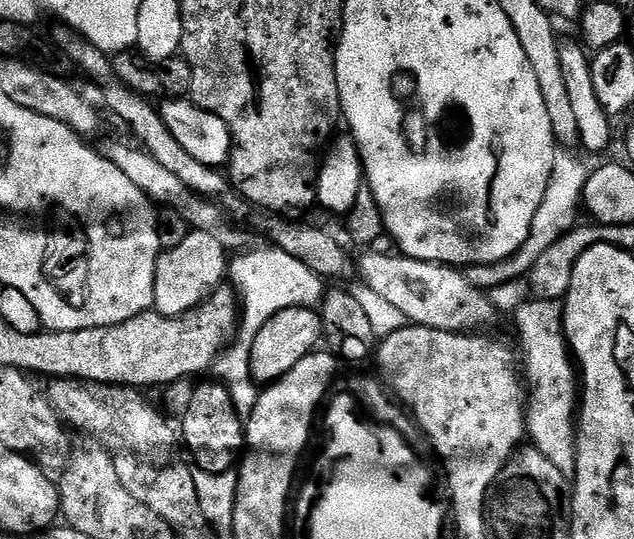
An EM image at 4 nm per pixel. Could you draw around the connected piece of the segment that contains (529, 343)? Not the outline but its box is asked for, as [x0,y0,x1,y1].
[514,299,578,479]

